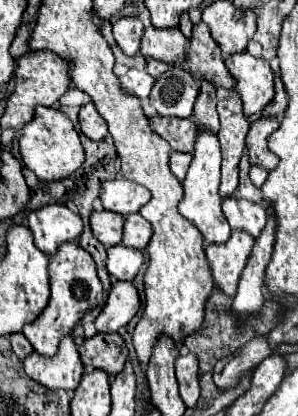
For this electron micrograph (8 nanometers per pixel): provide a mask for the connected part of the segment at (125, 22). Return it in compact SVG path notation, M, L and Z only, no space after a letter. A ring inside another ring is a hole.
M121 17L113 25L113 37L125 55L135 57L139 53L139 45L143 37L143 25L137 17Z

